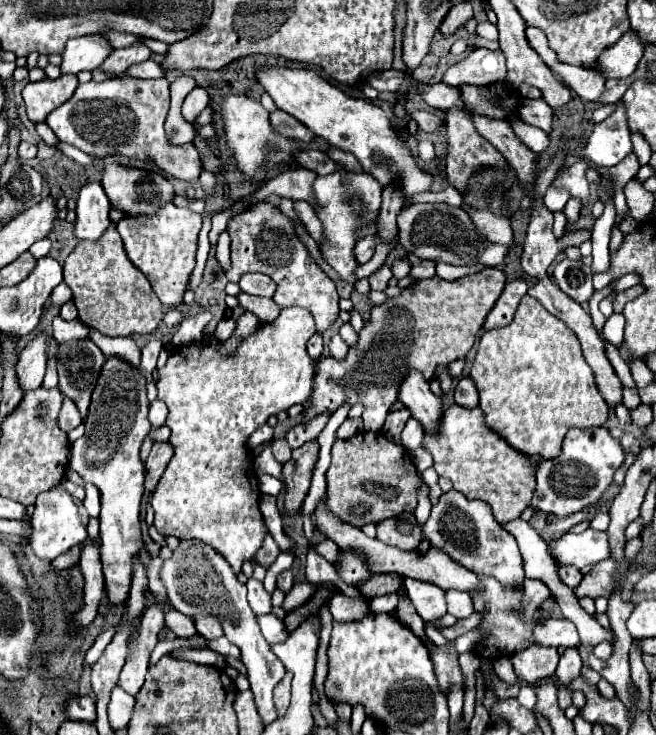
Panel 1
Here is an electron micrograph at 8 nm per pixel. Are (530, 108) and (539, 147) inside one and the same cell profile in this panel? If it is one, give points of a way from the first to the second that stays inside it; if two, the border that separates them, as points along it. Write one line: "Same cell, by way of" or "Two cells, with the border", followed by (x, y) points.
Two cells, with the border (520, 120), (523, 120), (525, 123), (528, 123), (529, 125), (539, 127), (539, 129), (542, 129), (543, 131), (545, 131), (545, 133), (549, 134)

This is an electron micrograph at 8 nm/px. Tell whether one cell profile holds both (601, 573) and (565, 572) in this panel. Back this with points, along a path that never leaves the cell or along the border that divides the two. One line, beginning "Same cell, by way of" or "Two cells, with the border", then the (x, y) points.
Two cells, with the border (574, 590), (580, 585), (583, 575)

